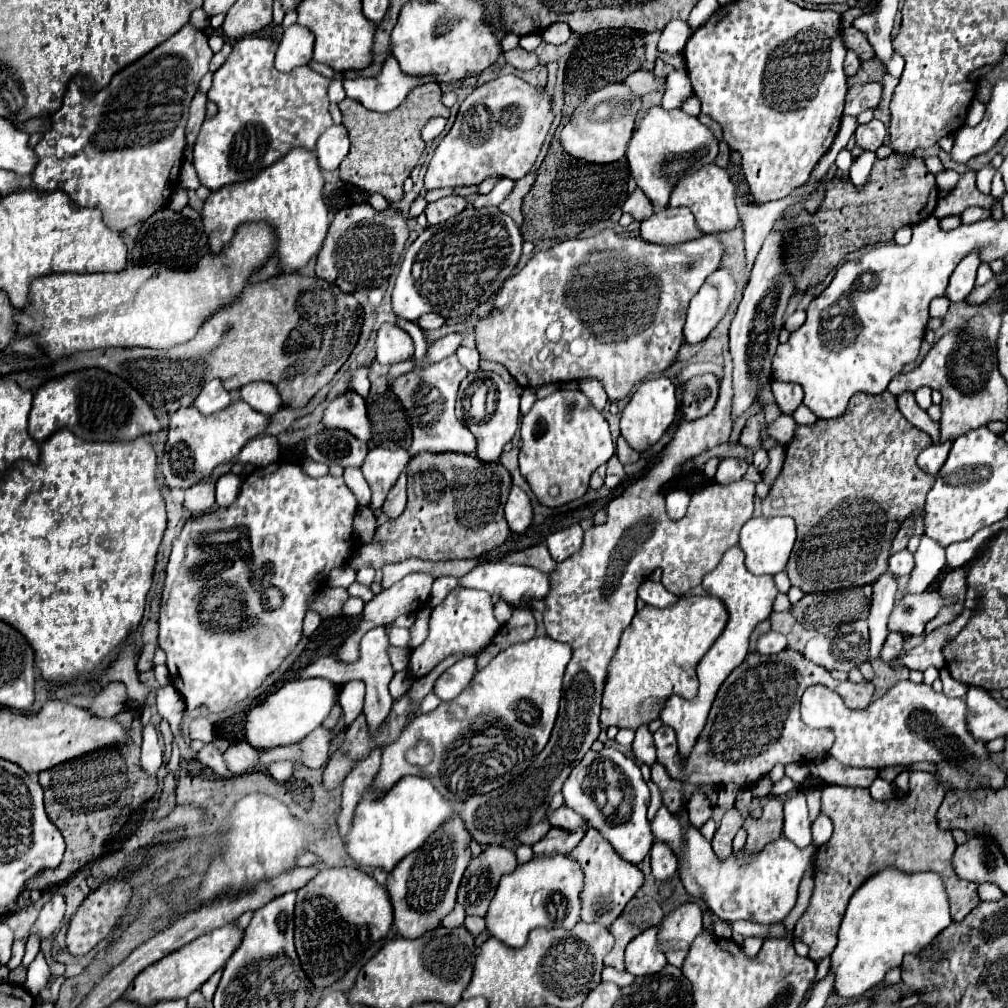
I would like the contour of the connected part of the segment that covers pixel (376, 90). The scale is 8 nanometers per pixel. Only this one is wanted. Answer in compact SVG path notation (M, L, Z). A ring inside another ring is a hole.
M387 57L377 77L345 79L343 87L349 99L359 101L363 107L371 111L393 111L397 105L403 103L403 99L409 95L411 89L435 81L437 77L433 73L429 75L401 73L397 59Z

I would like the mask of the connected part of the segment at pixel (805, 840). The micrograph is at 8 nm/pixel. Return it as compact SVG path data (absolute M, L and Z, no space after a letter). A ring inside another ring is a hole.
M797 793L785 801L785 829L783 835L797 847L811 845L811 821L807 813L805 795Z

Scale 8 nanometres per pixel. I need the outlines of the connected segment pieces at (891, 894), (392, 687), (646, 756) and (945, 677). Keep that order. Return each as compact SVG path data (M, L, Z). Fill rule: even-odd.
M897 869L879 871L853 893L841 921L839 943L831 955L835 991L847 999L861 997L879 985L889 969L899 967L903 955L919 955L951 923L949 897L937 873L907 875Z
M407 669L395 673L395 677L393 677L391 683L389 683L389 693L391 693L391 697L393 697L393 699L401 699L401 697L407 693L407 689L411 687L411 683L413 683L413 677L409 675Z
M641 727L635 731L635 741L633 741L633 755L637 761L647 763L649 767L657 761L657 751L653 743L653 735L649 733L647 727Z
M945 667L941 669L941 681L943 681L943 693L945 693L947 697L965 697L965 693L967 693L967 689L969 689L967 685L955 681Z

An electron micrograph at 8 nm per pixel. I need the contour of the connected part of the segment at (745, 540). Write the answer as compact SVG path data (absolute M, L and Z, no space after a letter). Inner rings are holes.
M753 517L743 525L739 547L745 551L745 565L753 575L775 575L785 571L795 543L795 521L791 517Z

